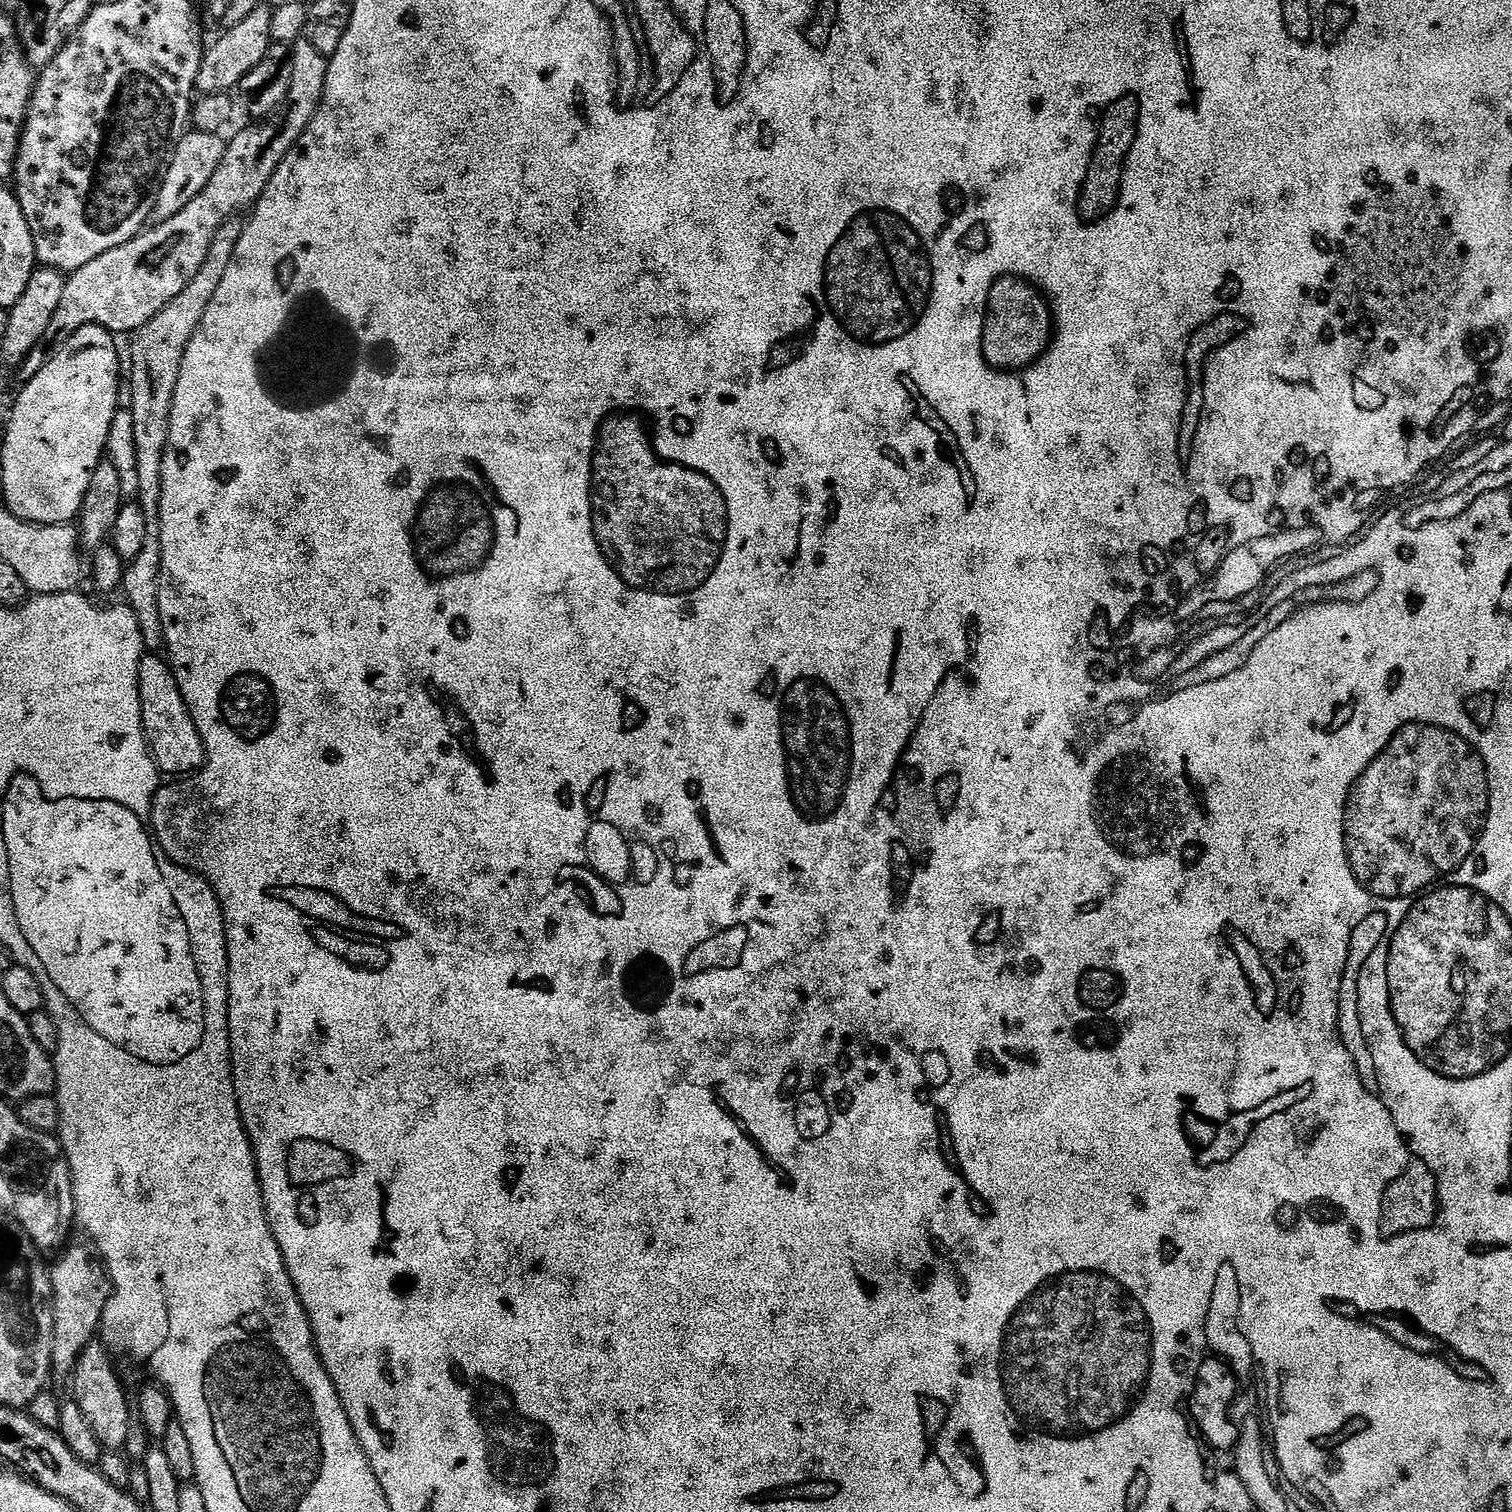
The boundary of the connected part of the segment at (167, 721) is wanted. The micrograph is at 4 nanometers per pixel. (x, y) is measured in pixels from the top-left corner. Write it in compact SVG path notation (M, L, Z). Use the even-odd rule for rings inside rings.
M152 654L145 655L140 662L140 709L144 719L144 735L148 737L149 749L156 761L157 768L166 774L190 774L199 772L204 767L206 753L204 751L204 740L200 737L200 731L196 729L196 724L188 712L188 707L184 701L184 695L180 692L180 687L176 685L176 677L172 674L172 669L167 659L160 660Z

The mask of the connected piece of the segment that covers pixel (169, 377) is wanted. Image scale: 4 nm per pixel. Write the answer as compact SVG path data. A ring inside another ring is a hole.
M229 222L218 230L208 251L208 261L198 270L198 274L146 326L136 333L132 344L132 440L136 443L136 480L140 483L138 504L143 509L145 521L152 522L160 515L160 467L164 461L164 448L168 444L168 419L172 413L172 392L176 389L176 379L180 373L180 363L184 351L204 311L212 303L212 296L218 290L224 271L232 261L236 243L240 237L241 225Z

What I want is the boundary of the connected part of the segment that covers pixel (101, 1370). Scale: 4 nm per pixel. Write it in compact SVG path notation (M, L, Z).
M93 1342L80 1353L74 1371L71 1373L71 1399L75 1400L82 1418L90 1426L96 1443L104 1450L120 1450L127 1442L127 1432L134 1423L134 1412L128 1409L128 1396L116 1377L116 1368L108 1357L109 1349L103 1343Z

